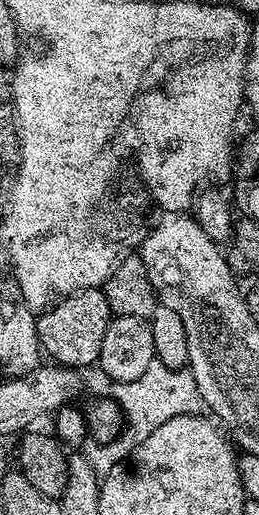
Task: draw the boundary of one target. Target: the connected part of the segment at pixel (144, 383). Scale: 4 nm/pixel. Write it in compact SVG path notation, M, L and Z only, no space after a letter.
M154 359L136 381L117 384L113 388L112 398L122 411L124 426L122 432L106 443L90 441L85 444L84 454L97 475L104 477L118 463L138 448L138 443L152 433L152 429L160 429L164 421L172 421L172 417L181 415L201 415L207 410L204 397L200 397L200 388L196 385L194 375L189 369L168 369L160 360Z

